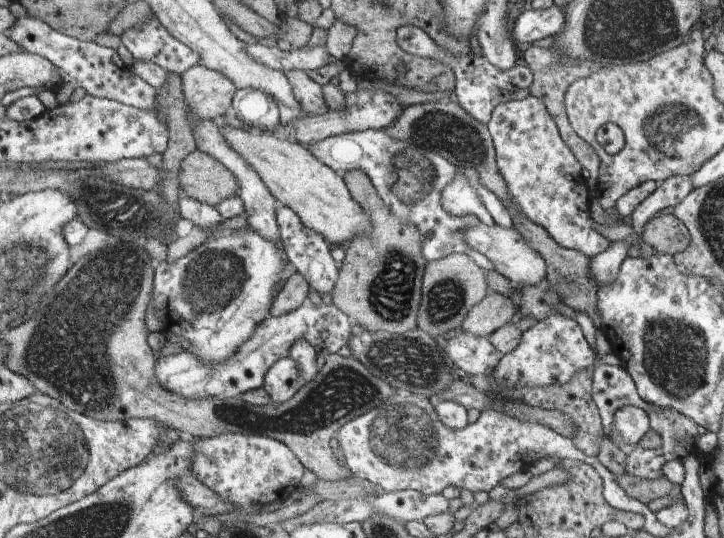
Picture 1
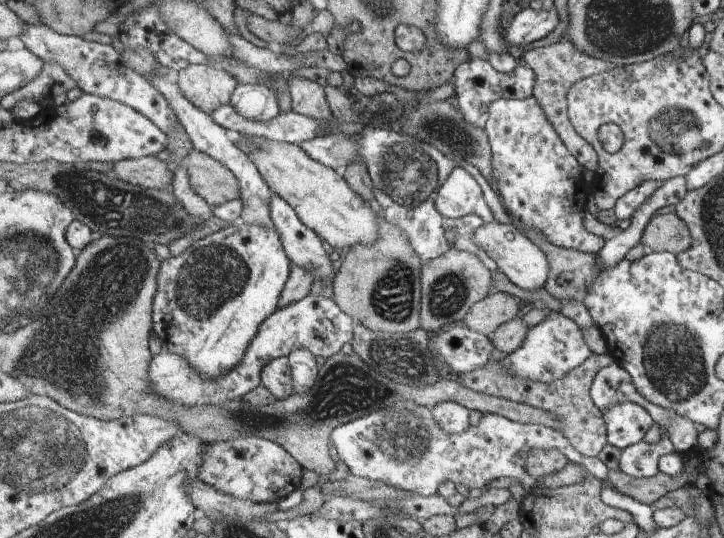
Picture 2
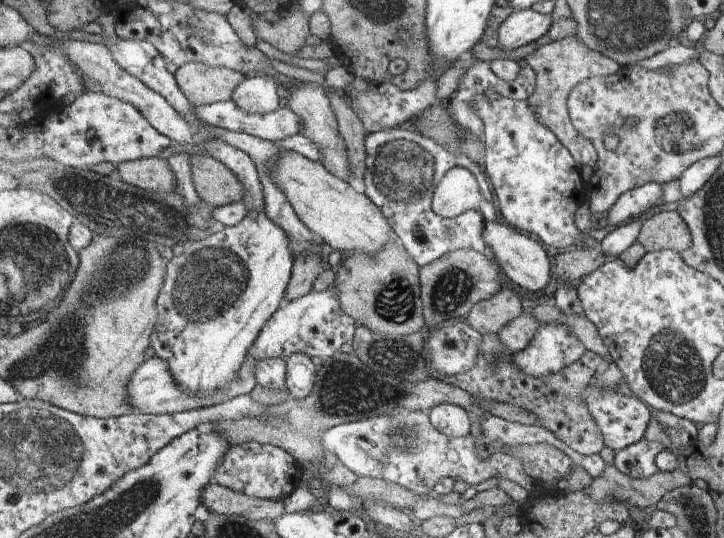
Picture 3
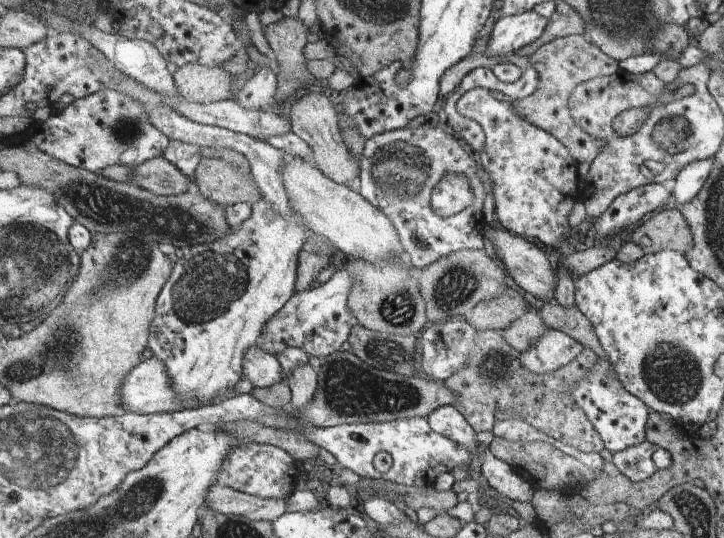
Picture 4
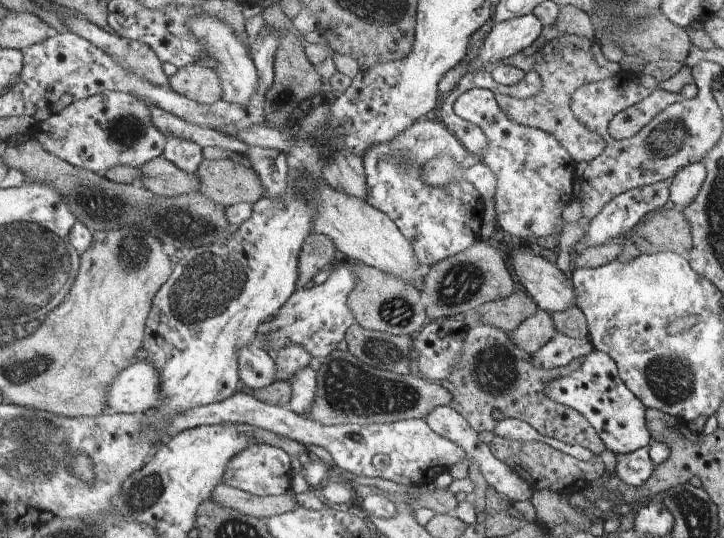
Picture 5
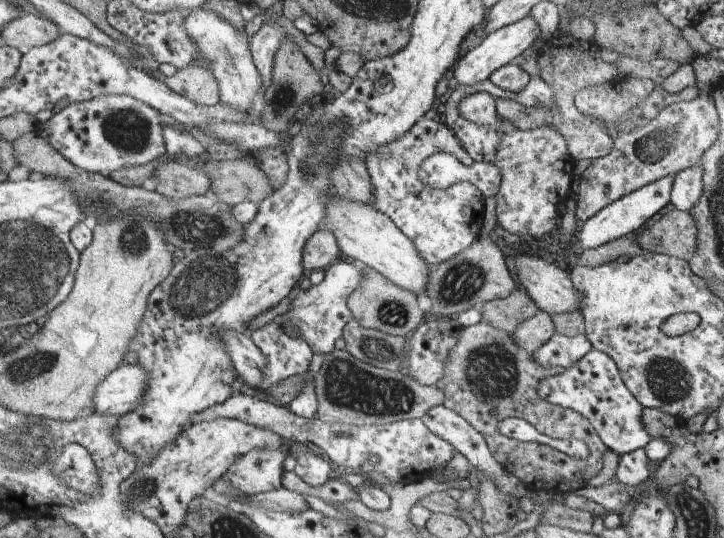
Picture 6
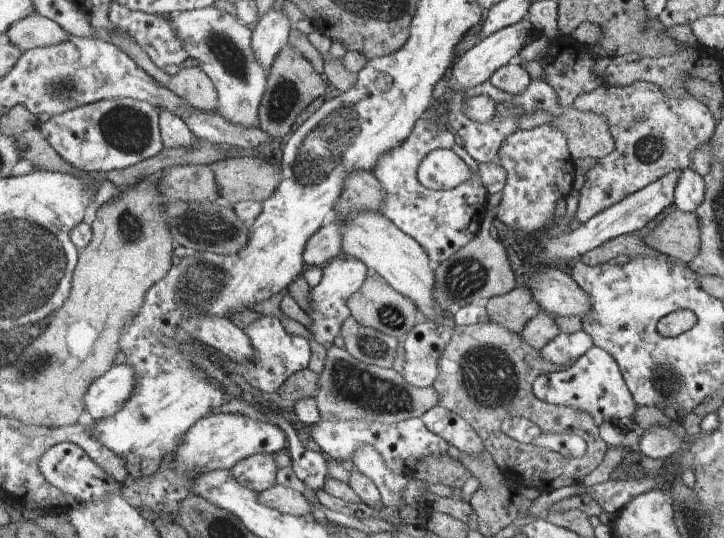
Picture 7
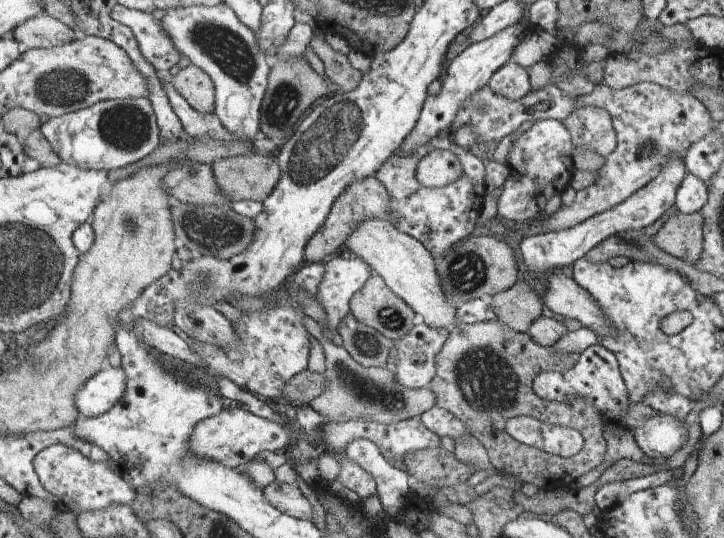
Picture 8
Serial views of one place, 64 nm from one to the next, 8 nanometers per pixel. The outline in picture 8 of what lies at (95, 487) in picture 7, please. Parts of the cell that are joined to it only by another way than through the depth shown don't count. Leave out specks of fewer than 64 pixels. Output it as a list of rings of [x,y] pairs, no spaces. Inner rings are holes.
[[[54,445],[37,456],[36,463],[41,483],[59,503],[77,508],[81,513],[107,510],[116,505],[130,505],[135,498],[133,489],[113,468],[109,461],[92,462],[81,452],[64,445]]]

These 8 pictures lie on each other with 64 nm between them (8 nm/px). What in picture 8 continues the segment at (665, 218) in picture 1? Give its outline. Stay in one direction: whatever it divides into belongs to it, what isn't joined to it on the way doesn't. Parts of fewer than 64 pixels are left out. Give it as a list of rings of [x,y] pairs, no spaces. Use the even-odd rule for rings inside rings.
[[[699,211],[669,214],[650,240],[666,254],[691,266],[703,252],[703,216]]]

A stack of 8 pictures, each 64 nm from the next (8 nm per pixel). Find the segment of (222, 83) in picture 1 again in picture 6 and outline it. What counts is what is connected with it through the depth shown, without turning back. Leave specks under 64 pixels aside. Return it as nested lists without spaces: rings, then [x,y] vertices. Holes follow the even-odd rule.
[[[188,65],[170,78],[160,72],[157,78],[163,80],[175,93],[184,95],[197,105],[209,108],[221,105],[220,86],[209,68]]]

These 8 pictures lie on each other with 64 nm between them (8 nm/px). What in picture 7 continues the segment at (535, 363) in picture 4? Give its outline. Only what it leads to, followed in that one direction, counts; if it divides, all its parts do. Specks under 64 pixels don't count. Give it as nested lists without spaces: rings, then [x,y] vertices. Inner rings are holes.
[[[582,329],[575,333],[562,333],[555,341],[547,344],[542,352],[548,362],[563,365],[575,360],[575,364],[594,346],[593,338]]]

